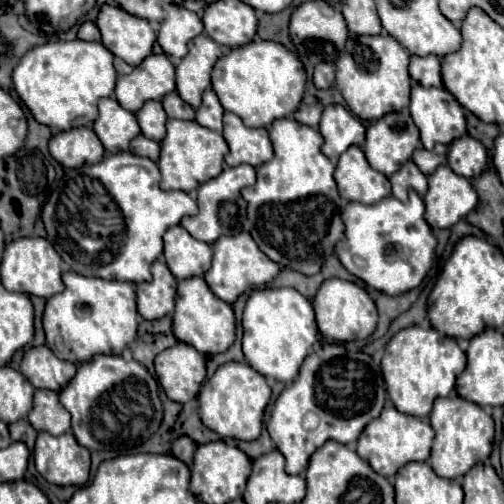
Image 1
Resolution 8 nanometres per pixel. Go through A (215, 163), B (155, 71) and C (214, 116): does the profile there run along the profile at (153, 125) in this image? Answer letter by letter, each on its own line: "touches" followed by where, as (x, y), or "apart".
A: touches (165, 131)
B: touches (145, 102)
C: apart

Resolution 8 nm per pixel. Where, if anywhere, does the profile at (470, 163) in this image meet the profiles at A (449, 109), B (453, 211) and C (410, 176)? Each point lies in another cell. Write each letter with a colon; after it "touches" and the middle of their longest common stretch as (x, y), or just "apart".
A: touches (457, 138)
B: touches (457, 173)
C: apart

